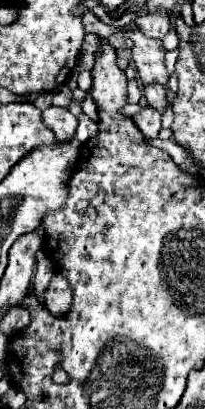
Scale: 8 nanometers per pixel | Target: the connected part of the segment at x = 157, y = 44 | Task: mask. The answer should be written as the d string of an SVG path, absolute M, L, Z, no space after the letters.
M132 30L126 34L134 46L130 48L132 52L132 64L136 68L136 78L142 84L152 84L160 82L162 86L168 84L168 72L164 68L164 48L160 40L146 38L140 30Z

